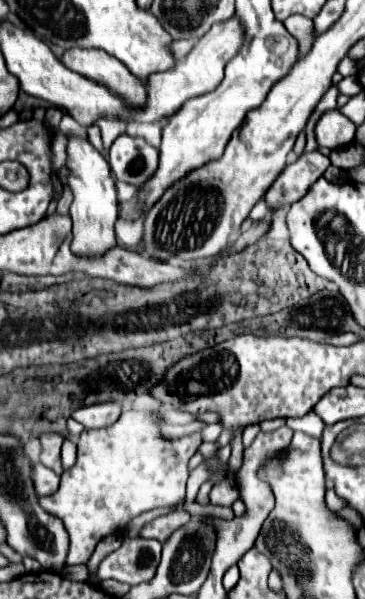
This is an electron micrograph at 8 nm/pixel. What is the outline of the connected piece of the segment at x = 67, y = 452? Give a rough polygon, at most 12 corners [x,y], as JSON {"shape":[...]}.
{"shape":[[66,438],[62,444],[62,466],[76,462],[76,442]]}

